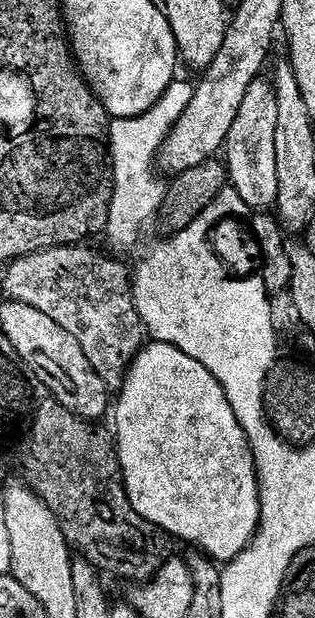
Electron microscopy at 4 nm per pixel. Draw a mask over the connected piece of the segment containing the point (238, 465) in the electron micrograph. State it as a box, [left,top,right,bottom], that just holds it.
[115,340,260,564]

